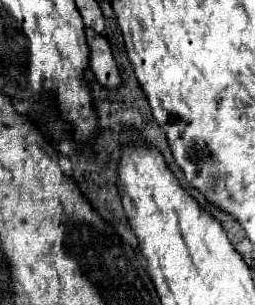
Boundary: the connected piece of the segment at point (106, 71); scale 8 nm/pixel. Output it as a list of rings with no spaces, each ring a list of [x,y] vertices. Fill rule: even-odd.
[[[86,28],[86,40],[88,40],[88,48],[90,48],[90,70],[92,74],[98,78],[98,82],[106,88],[116,88],[120,86],[120,76],[118,76],[118,68],[110,50],[110,44],[106,40],[106,36],[96,34],[94,30]]]

